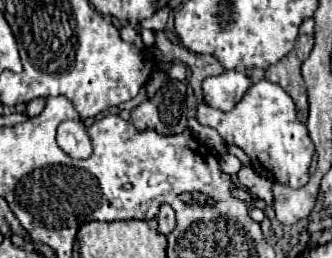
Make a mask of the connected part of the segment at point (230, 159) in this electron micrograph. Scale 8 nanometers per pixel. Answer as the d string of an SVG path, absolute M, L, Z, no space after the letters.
M227 154L226 156L222 157L220 165L221 165L221 170L224 173L227 173L231 176L237 174L239 170L242 168L242 164L239 161L239 159L231 154Z

